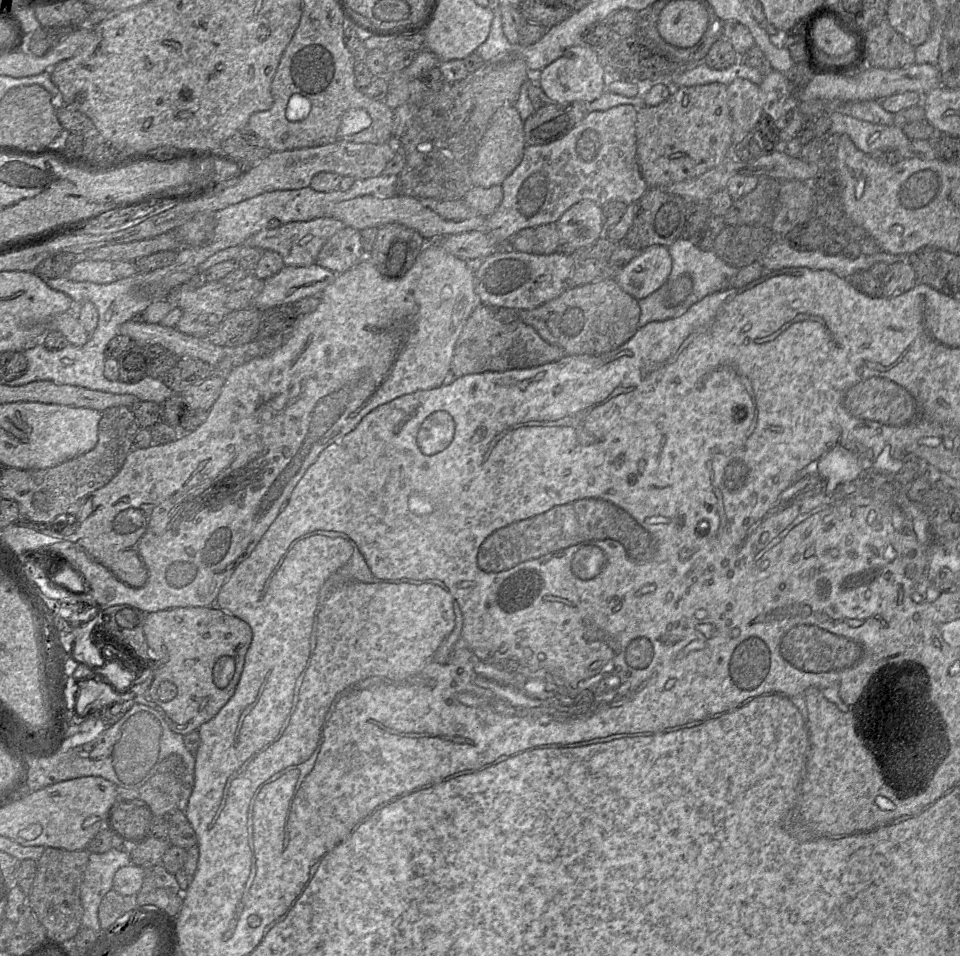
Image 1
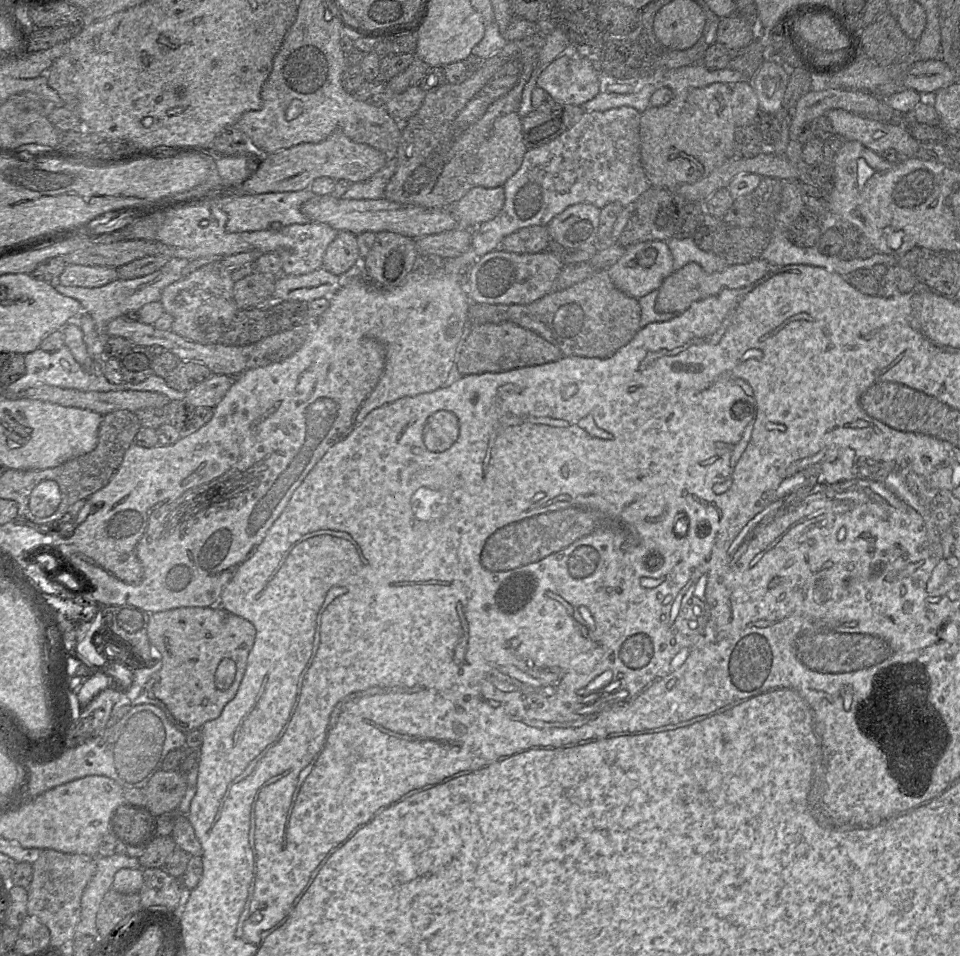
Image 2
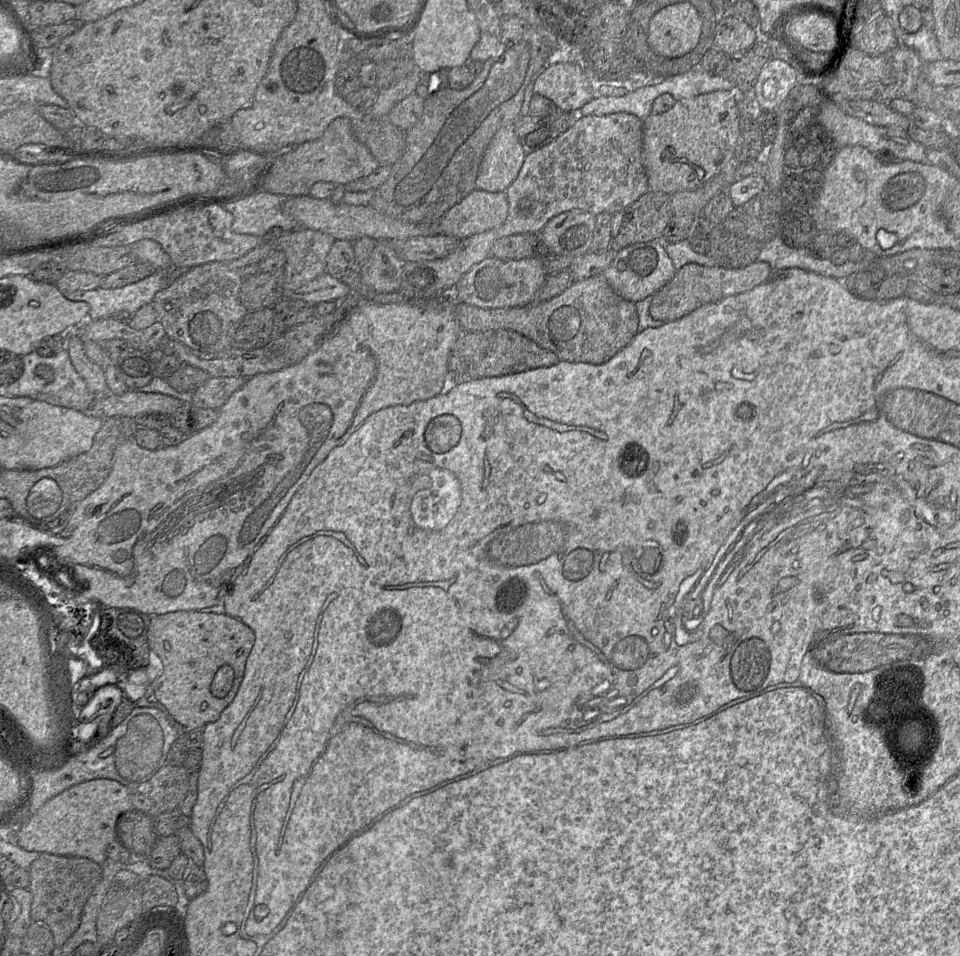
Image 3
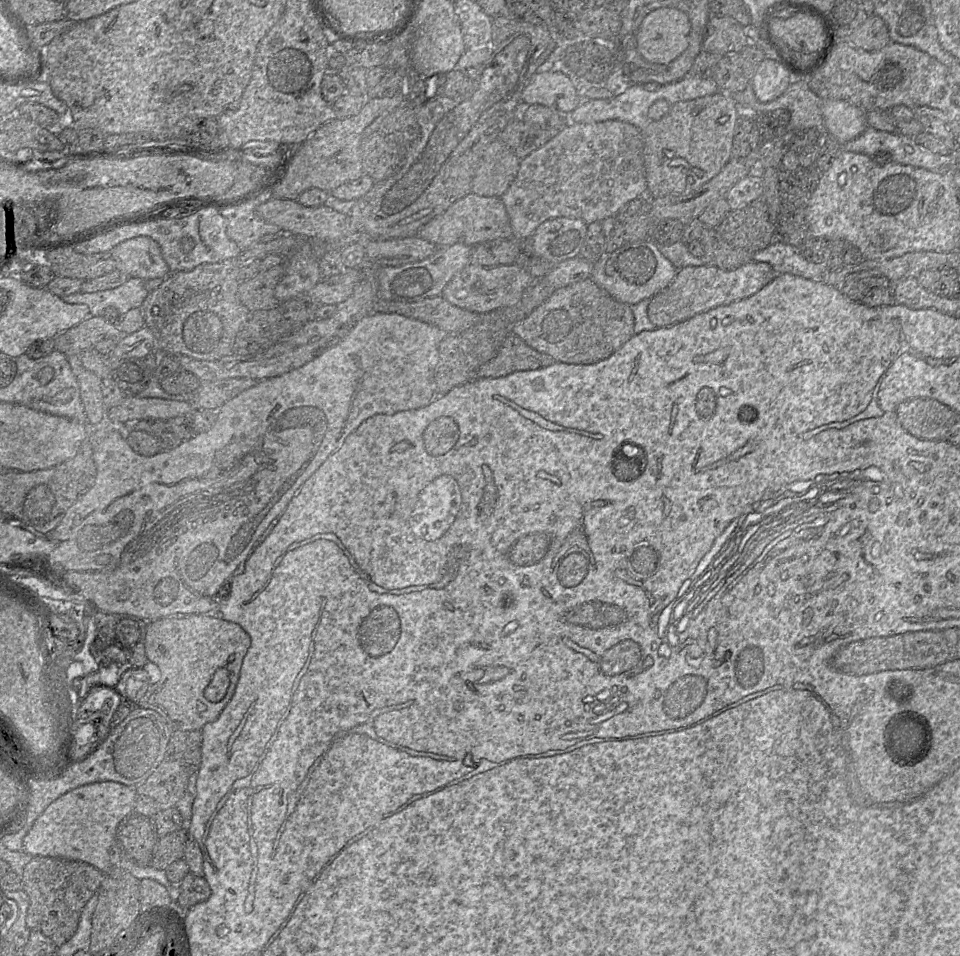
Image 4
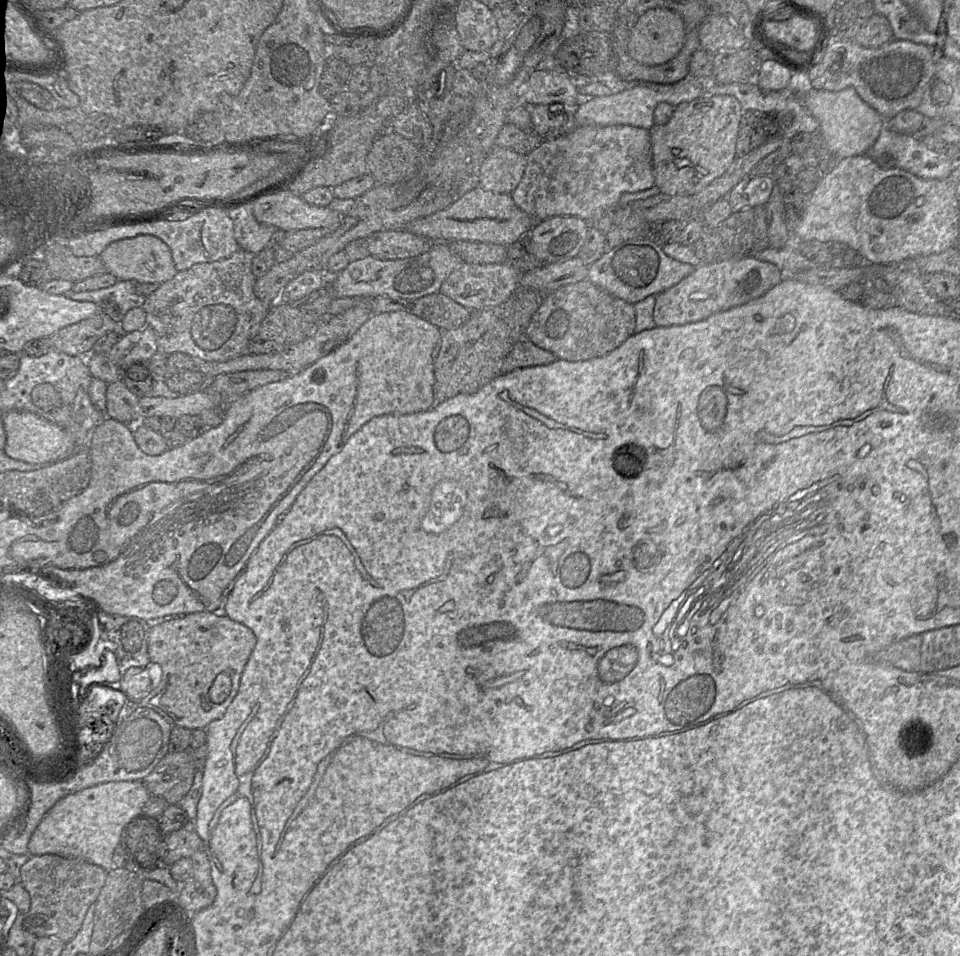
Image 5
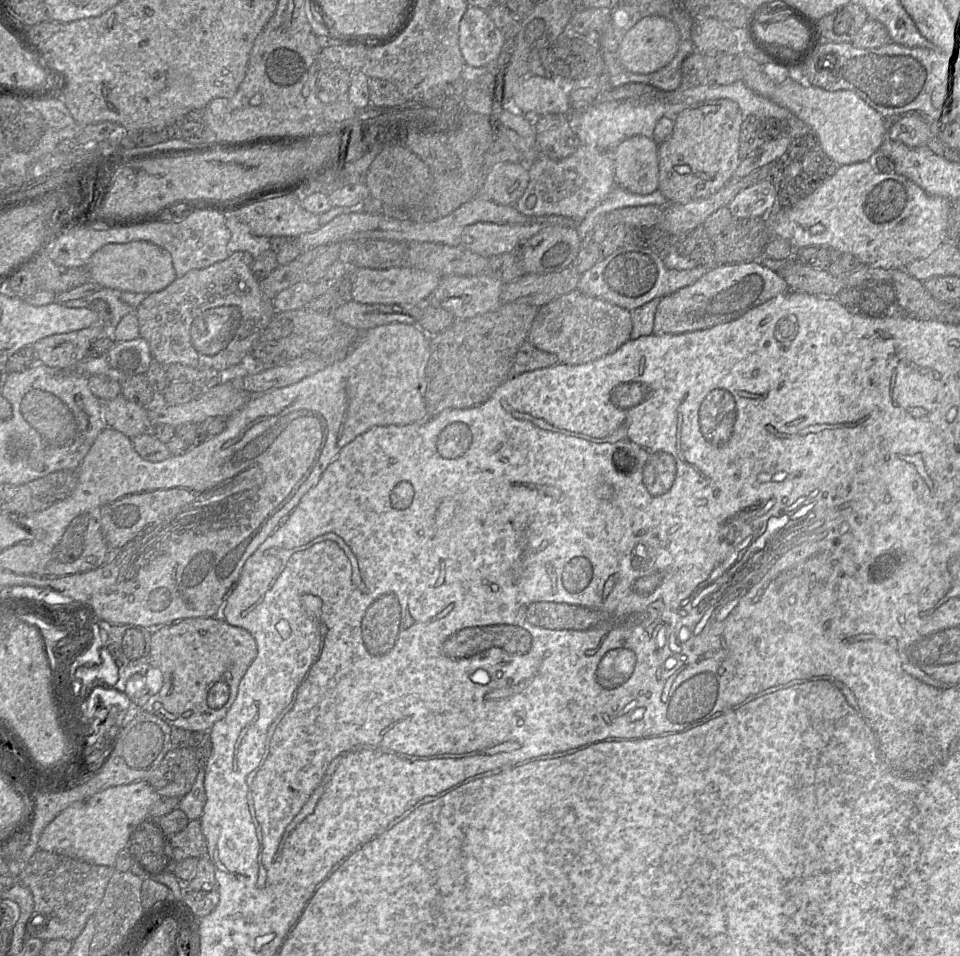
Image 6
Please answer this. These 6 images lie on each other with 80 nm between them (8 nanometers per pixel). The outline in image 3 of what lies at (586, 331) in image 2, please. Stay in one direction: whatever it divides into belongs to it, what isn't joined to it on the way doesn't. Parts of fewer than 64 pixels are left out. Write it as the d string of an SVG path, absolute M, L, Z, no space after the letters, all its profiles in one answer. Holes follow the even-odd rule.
M603 275L574 281L552 299L520 307L481 308L456 303L455 316L462 333L515 330L555 353L559 360L590 364L608 361L638 333L635 303L619 296Z

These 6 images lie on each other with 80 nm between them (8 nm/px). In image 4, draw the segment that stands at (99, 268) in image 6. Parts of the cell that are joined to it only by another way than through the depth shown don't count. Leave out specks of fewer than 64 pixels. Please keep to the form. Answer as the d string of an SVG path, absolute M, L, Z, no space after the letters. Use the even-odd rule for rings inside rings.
M147 236L125 240L111 251L119 270L129 278L151 280L169 275L170 269L163 258L159 244Z

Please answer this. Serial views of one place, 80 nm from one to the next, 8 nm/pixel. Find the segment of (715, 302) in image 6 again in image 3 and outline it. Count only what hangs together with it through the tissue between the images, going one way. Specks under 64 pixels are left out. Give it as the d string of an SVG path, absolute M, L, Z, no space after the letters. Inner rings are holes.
M758 260L738 269L718 266L706 267L695 263L685 264L676 270L673 278L652 296L649 306L650 316L662 322L677 320L704 304L716 302L755 288L764 282L772 271L768 263Z

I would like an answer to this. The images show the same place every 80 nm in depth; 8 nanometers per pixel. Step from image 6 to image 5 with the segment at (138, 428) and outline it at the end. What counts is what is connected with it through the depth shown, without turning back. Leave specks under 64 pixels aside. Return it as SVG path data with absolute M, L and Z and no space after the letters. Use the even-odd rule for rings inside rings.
M121 382L107 384L106 417L125 424L139 421L139 398L132 394Z

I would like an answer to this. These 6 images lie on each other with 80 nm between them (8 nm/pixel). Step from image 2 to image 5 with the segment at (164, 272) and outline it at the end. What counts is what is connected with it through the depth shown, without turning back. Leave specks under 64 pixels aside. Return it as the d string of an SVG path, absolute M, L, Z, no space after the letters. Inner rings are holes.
M118 280L114 285L107 288L84 292L73 292L71 290L70 293L63 296L75 302L92 302L94 304L113 301L123 317L129 310L142 307L146 298L136 293L137 284L141 283L130 280Z

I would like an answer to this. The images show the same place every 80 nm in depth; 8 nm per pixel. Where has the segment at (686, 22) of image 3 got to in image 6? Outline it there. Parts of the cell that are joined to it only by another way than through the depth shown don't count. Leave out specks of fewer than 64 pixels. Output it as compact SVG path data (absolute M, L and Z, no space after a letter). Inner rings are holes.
M658 15L646 16L625 34L618 47L618 58L628 71L648 74L670 63L678 51L679 43L680 33L674 22Z

